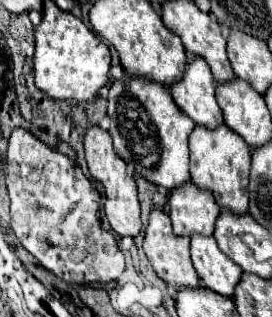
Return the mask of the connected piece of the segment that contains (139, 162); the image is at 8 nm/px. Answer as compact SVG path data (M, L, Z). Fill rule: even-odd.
M128 73L126 79L114 79L108 95L108 115L112 117L108 131L114 139L114 149L138 175L168 191L190 179L188 135L194 129L194 121L174 105L174 99L164 85Z

